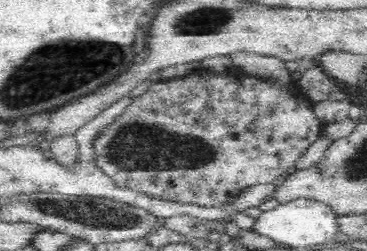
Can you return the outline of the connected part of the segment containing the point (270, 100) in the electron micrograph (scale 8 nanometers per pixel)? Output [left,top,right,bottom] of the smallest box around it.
[95,69,323,207]

